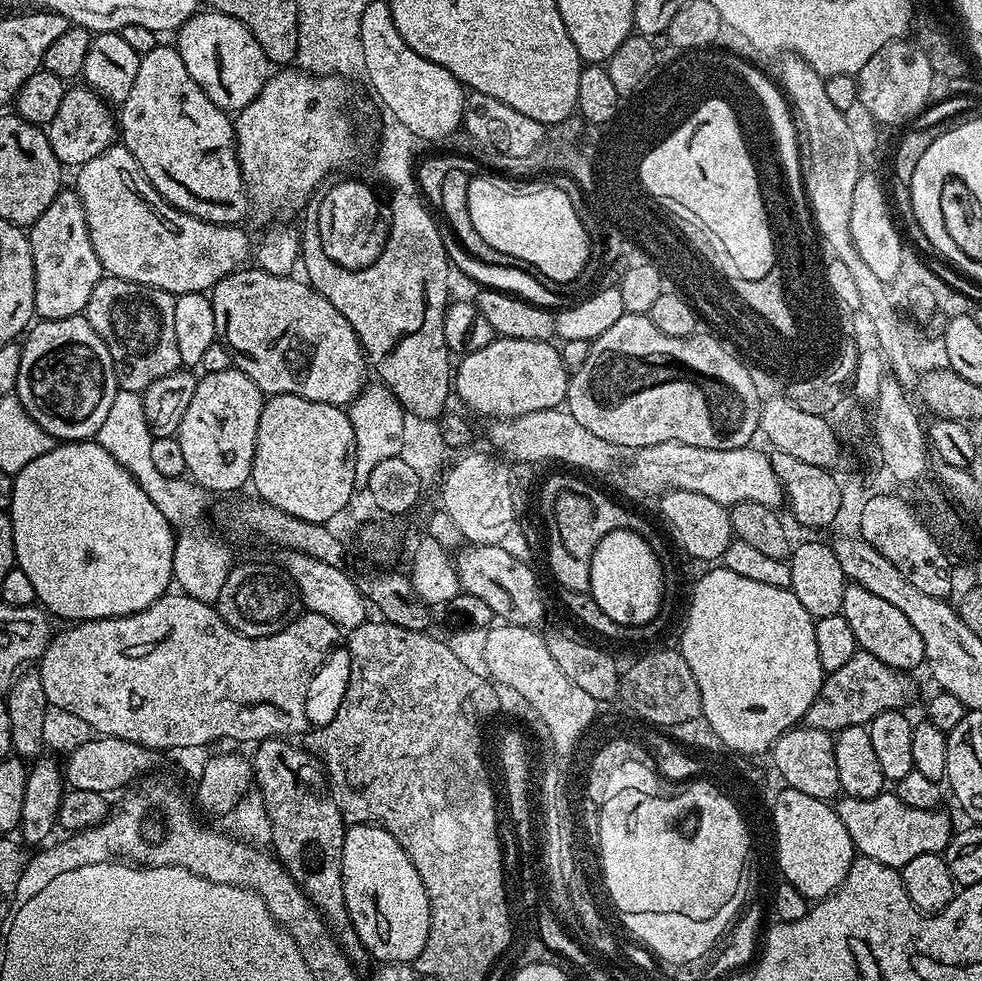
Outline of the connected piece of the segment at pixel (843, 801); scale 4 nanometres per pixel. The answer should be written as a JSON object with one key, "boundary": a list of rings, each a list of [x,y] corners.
{"boundary":[[[888,790],[879,792],[874,798],[844,796],[835,801],[834,807],[857,853],[882,862],[887,868],[904,868],[906,862],[918,858],[918,854],[943,853],[954,835],[952,820],[944,810],[914,810],[914,806],[906,806],[906,802]]]}

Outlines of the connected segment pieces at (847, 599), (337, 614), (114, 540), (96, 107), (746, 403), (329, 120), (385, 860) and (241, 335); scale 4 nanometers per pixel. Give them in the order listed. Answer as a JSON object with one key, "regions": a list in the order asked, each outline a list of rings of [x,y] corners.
{"regions":[[[[849,583],[842,598],[842,615],[846,622],[850,622],[857,645],[863,651],[874,654],[874,658],[886,662],[886,666],[913,670],[924,664],[922,634],[918,634],[918,630],[914,630],[912,623],[906,619],[906,614],[902,614],[898,606],[890,606],[886,598],[878,598],[878,594],[870,594],[870,590]]],[[[289,551],[282,563],[287,579],[294,585],[298,599],[309,612],[317,612],[330,618],[341,630],[357,628],[359,624],[369,619],[370,604],[365,599],[359,583],[347,576],[343,567],[327,565],[318,558],[310,557],[306,553]]],[[[95,439],[57,443],[49,452],[42,454],[42,458],[34,458],[34,462],[22,466],[22,470],[15,473],[14,476],[14,498],[10,515],[14,530],[16,567],[22,570],[22,574],[27,574],[30,578],[30,583],[34,585],[37,601],[53,617],[56,615],[58,619],[64,620],[60,622],[108,620],[111,616],[138,614],[142,610],[146,610],[146,606],[154,603],[159,596],[165,595],[169,591],[168,583],[170,585],[173,583],[172,563],[176,549],[176,536],[172,525],[168,523],[162,510],[158,510],[158,506],[154,506],[154,502],[150,502],[146,490],[142,490],[142,486],[138,486],[134,477],[101,444],[96,443]]],[[[87,86],[79,87],[69,87],[65,91],[62,106],[58,106],[58,114],[54,114],[46,126],[50,150],[54,150],[64,166],[79,166],[90,162],[90,158],[98,158],[98,154],[105,152],[118,140],[118,120],[108,101]]],[[[625,314],[622,318],[618,318],[618,322],[614,322],[614,326],[610,326],[610,330],[606,330],[606,334],[589,343],[586,362],[582,362],[582,366],[574,369],[568,381],[566,410],[571,416],[578,418],[578,423],[586,426],[590,434],[598,434],[598,438],[615,444],[620,450],[624,448],[639,450],[646,446],[658,446],[658,442],[682,442],[686,446],[702,446],[706,450],[734,450],[749,447],[753,443],[752,435],[757,435],[760,427],[762,395],[760,396],[759,390],[756,389],[755,378],[748,374],[749,365],[744,365],[738,358],[740,356],[732,348],[731,350],[723,348],[714,337],[703,334],[670,338],[662,334],[662,330],[658,330],[646,314]]],[[[276,70],[271,73],[271,82],[264,84],[262,90],[258,94],[258,98],[254,98],[254,102],[250,102],[250,106],[246,106],[242,111],[235,113],[234,127],[236,129],[236,157],[240,163],[240,173],[244,179],[244,188],[248,192],[248,199],[251,207],[256,208],[264,216],[276,216],[272,218],[280,218],[283,212],[299,213],[301,209],[313,199],[312,191],[337,168],[343,169],[344,152],[340,152],[340,148],[344,148],[344,144],[336,144],[336,140],[344,140],[344,136],[336,136],[336,132],[340,132],[340,128],[344,128],[344,120],[340,120],[340,102],[346,101],[345,93],[340,83],[337,83],[337,75],[313,75],[311,72],[303,70],[295,70],[296,72],[288,72],[292,70]]],[[[354,824],[345,831],[342,846],[342,890],[350,922],[372,960],[378,960],[381,965],[411,965],[416,961],[430,934],[430,902],[426,886],[422,886],[422,878],[418,870],[414,870],[414,862],[410,862],[406,850],[398,846],[398,838],[394,838],[394,834],[376,824]]],[[[255,266],[241,267],[239,272],[222,278],[210,289],[216,335],[228,345],[233,365],[245,372],[268,396],[294,394],[314,402],[348,406],[366,385],[366,357],[360,339],[350,322],[330,306],[326,296],[316,292],[303,279],[296,279],[295,275],[266,274]]]]}

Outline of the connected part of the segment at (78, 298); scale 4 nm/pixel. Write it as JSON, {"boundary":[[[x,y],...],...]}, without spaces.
{"boundary":[[[61,190],[27,229],[34,258],[34,306],[40,320],[70,318],[83,313],[102,278],[98,254],[90,242],[86,214],[75,190]]]}

